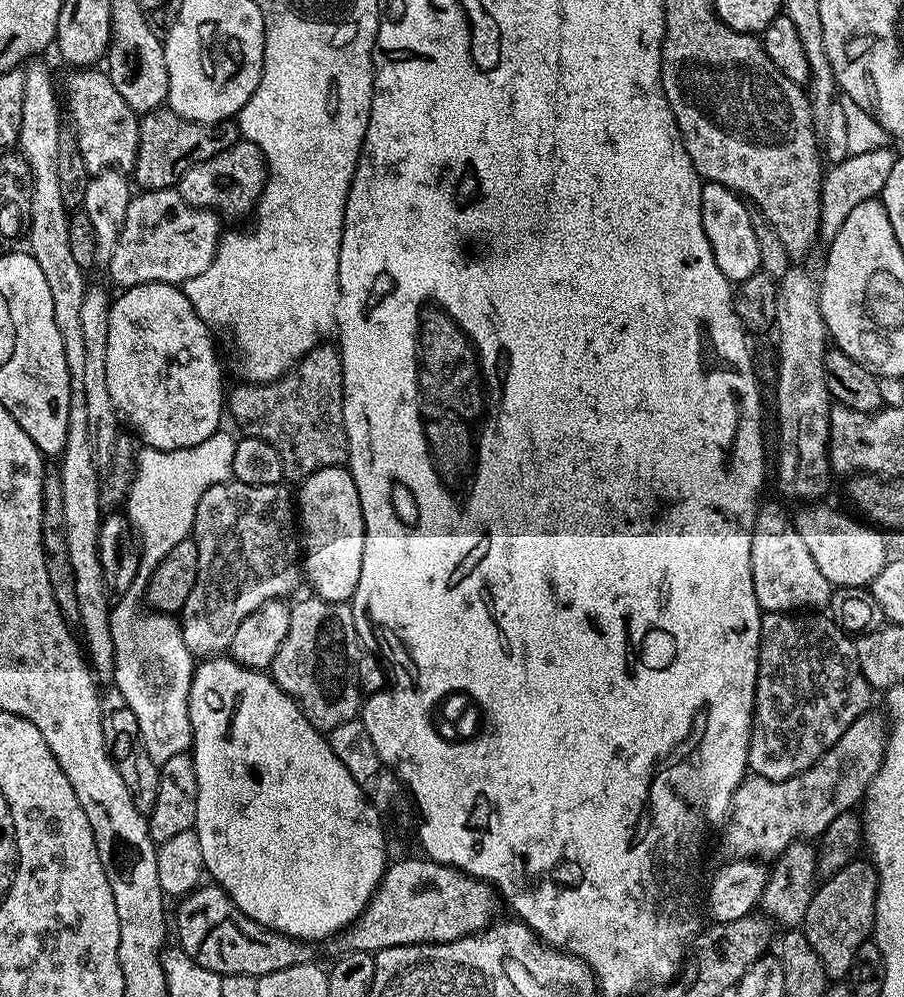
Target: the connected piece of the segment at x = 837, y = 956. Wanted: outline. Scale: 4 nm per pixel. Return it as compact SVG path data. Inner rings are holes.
M857 858L846 866L842 866L842 870L838 870L838 874L827 877L812 895L802 931L810 942L810 946L814 946L814 954L818 954L829 981L843 981L851 973L852 963L858 950L873 935L876 927L876 886L879 883L880 879L873 864L867 859Z

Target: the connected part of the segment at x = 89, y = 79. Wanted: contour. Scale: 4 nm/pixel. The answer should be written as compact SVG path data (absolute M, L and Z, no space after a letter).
M76 70L62 86L62 104L66 116L72 119L76 131L74 143L88 167L89 173L109 170L132 170L136 167L138 130L140 121L137 112L126 106L126 98L114 90L114 82L104 70Z

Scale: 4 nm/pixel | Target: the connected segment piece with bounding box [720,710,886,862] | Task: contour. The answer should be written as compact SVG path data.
M869 710L853 722L850 730L842 734L840 741L813 768L807 768L794 778L771 780L751 774L745 775L744 781L732 795L732 811L722 825L724 837L721 838L720 844L724 847L725 857L738 860L755 858L764 862L767 861L767 856L775 858L782 855L798 839L819 837L820 833L826 830L826 826L830 826L830 822L838 818L838 814L853 811L863 801L870 782L876 777L884 761L885 743L885 717L881 713L879 716L876 710Z

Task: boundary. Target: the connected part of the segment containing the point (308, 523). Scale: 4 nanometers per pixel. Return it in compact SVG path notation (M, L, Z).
M347 467L323 468L314 474L310 474L310 478L306 478L300 485L300 496L298 492L298 528L302 533L302 572L306 577L306 584L313 588L315 595L326 602L338 602L346 604L351 601L354 593L358 590L358 578L362 574L362 550L364 549L364 519L362 518L362 510L360 509L360 499L358 498L358 486L354 486L354 478L351 471Z

